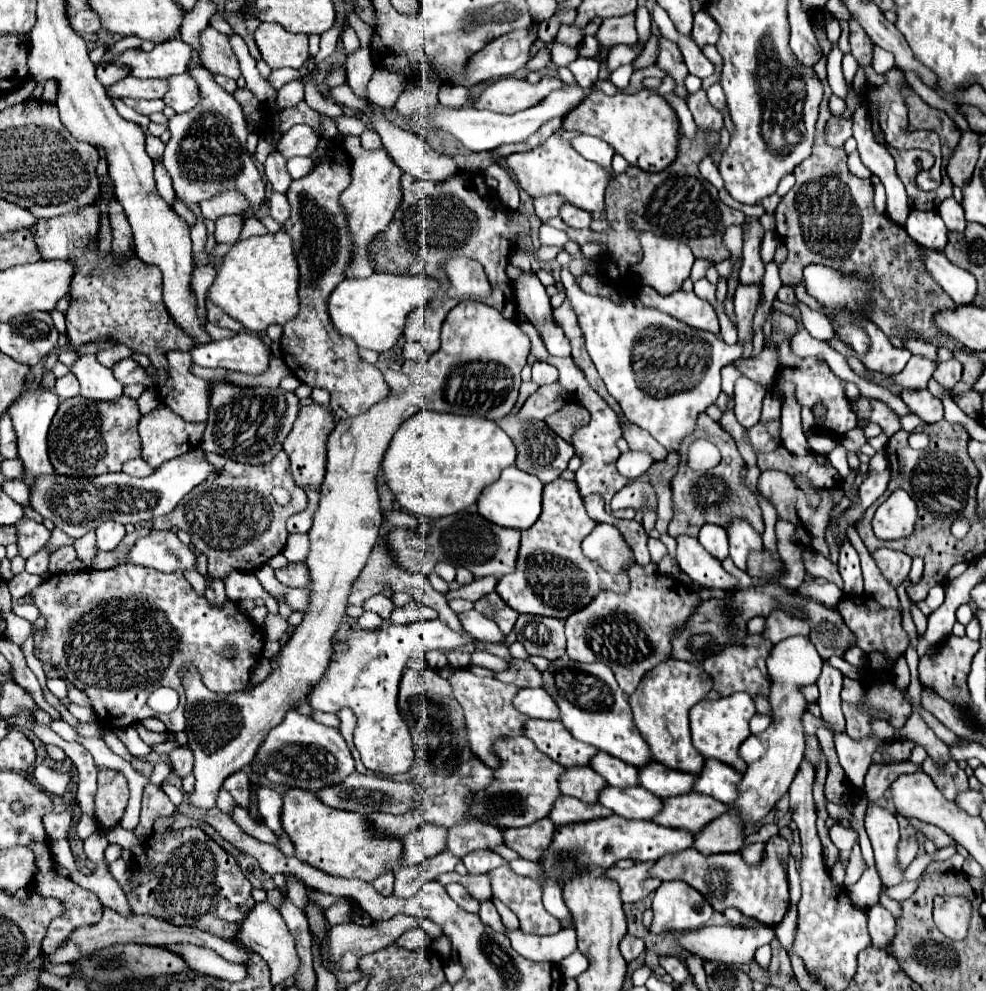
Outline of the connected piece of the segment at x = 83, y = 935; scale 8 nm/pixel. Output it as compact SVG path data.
M105 909L105 915L101 917L99 923L95 925L89 925L89 927L79 927L77 931L73 931L69 935L69 939L51 955L45 955L45 961L57 965L57 963L69 963L71 959L73 961L79 961L87 955L91 955L93 951L99 951L99 949L105 949L105 947L111 947L111 945L125 945L125 943L139 943L139 945L171 945L171 943L193 943L193 945L199 945L199 947L209 947L213 951L217 951L221 957L225 957L227 961L233 961L233 963L247 963L247 949L231 943L231 941L225 941L221 937L215 937L211 933L205 933L205 931L199 931L195 927L177 927L177 925L171 925L167 921L157 921L155 917L151 915L131 915L131 917L121 917L119 913L111 911L111 909Z

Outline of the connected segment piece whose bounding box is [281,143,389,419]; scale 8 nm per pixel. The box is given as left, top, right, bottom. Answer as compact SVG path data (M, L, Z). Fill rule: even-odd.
M333 143L329 155L313 167L313 171L301 179L291 181L287 199L291 203L291 217L285 223L285 231L293 239L297 263L299 263L299 297L301 297L301 311L299 315L283 325L283 337L281 337L281 351L287 367L291 373L295 373L303 383L309 387L323 387L331 393L331 409L340 419L347 419L357 415L363 415L371 405L377 405L379 401L385 401L389 397L389 385L383 379L383 373L375 367L363 361L357 355L357 345L351 341L351 337L343 337L333 325L331 317L327 317L327 297L329 293L345 279L345 267L351 263L351 239L347 235L347 223L343 209L339 205L341 191L351 183L351 167L349 159L341 145Z

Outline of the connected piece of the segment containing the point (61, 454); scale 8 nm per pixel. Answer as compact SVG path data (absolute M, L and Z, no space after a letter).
M81 395L61 401L49 429L49 459L57 473L73 477L95 477L107 471L121 471L121 465L129 459L141 455L141 441L137 433L137 423L141 413L137 401L131 397L119 397L119 401L87 401Z

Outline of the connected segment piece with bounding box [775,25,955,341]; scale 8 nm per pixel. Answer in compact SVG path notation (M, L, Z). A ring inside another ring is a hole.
M821 25L815 27L815 33L823 49L823 59L817 61L813 69L823 81L825 97L817 121L817 141L813 153L801 165L795 167L793 175L797 183L775 209L775 231L789 249L785 263L779 267L781 281L791 287L795 281L803 281L801 271L809 263L821 263L841 273L859 273L873 281L873 305L871 311L867 311L865 315L887 337L899 337L901 341L907 341L907 333L925 339L933 339L935 335L947 335L943 333L943 329L935 329L933 315L939 313L939 309L955 309L955 303L927 273L923 265L925 249L919 247L919 243L911 241L911 237L907 237L907 231L901 225L891 221L887 215L875 213L871 179L855 177L847 169L845 149L831 147L825 141L825 125L833 117L829 111L829 97L833 95L833 91L827 83L825 57L829 55L833 43L827 39L825 29ZM895 247L899 249L897 259L893 253Z

